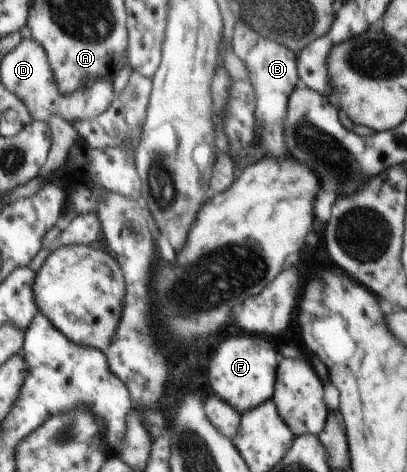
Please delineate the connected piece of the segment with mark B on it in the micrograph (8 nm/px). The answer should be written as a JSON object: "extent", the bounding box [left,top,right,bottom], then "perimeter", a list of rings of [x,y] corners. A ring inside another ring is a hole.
{"extent":[232,21,299,159],"perimeter":[[[237,21],[233,33],[232,49],[249,70],[249,80],[256,97],[255,119],[257,119],[257,135],[261,137],[261,147],[263,151],[267,151],[267,156],[273,155],[279,159],[289,154],[283,139],[283,125],[289,96],[299,80],[298,57],[294,51],[289,51],[289,48],[277,41],[261,37],[259,33],[251,31],[241,21]]]}

